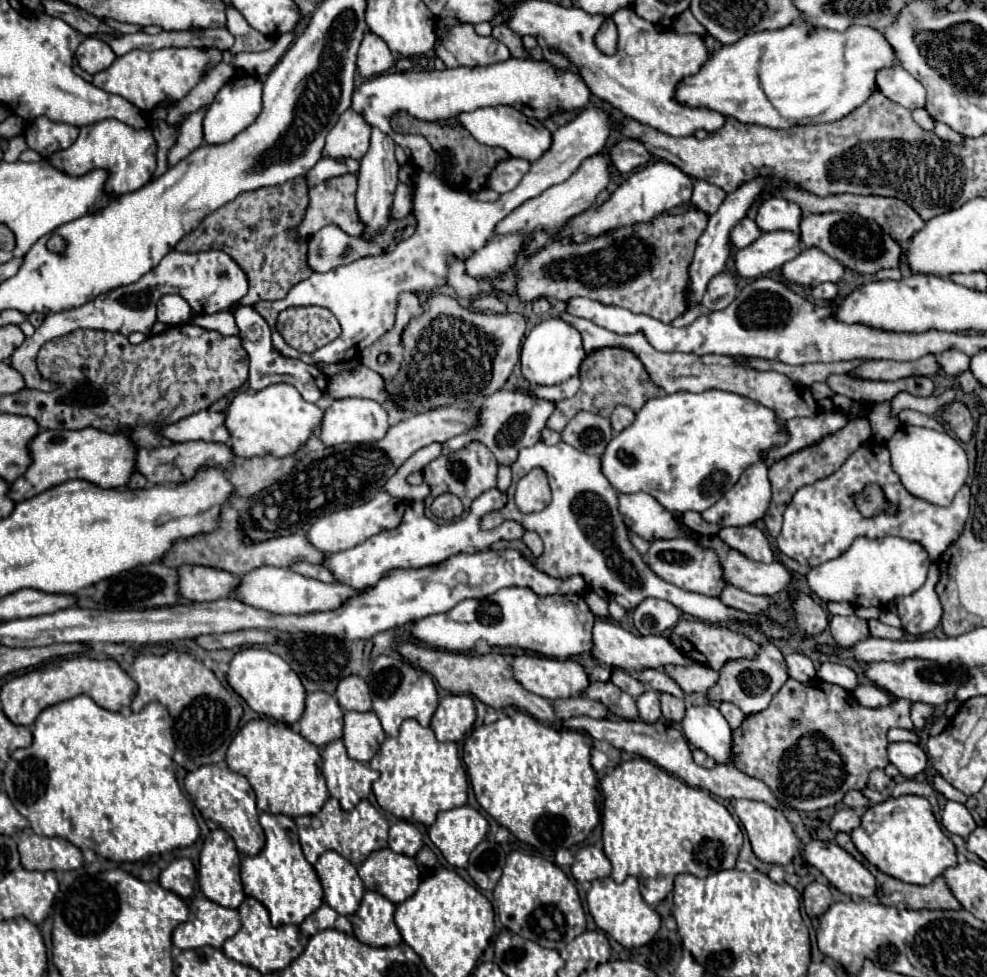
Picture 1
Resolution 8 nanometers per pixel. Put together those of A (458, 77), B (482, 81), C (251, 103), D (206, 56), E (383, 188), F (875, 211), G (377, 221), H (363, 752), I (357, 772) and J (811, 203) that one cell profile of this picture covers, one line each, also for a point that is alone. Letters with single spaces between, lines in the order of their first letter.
A B
C
D
E G
F J
H
I

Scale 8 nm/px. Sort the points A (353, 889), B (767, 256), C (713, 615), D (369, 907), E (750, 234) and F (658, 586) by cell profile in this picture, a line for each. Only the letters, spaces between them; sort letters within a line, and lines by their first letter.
A
B
C F
D
E

